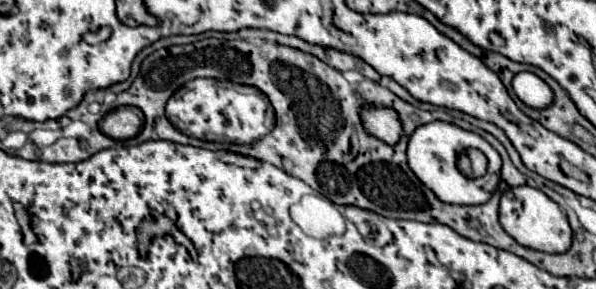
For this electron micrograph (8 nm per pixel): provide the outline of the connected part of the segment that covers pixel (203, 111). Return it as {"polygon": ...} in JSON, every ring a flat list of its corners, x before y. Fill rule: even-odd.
{"polygon":[[228,80,189,81,168,100,165,114,171,124,185,134,199,139,206,139,210,134,221,143,253,143,275,125,274,109,264,93,256,87]]}

